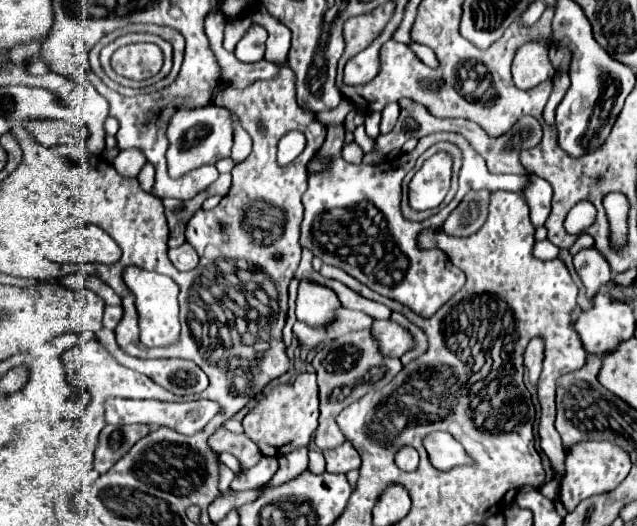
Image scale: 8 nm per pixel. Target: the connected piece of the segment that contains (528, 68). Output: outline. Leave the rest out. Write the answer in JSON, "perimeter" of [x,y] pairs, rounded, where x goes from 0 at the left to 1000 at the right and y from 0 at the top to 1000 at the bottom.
{"perimeter":[[[837,78],[826,82],[812,99],[802,139],[813,167],[827,171],[868,148],[873,133],[862,114],[860,91],[862,86],[856,78]]]}

